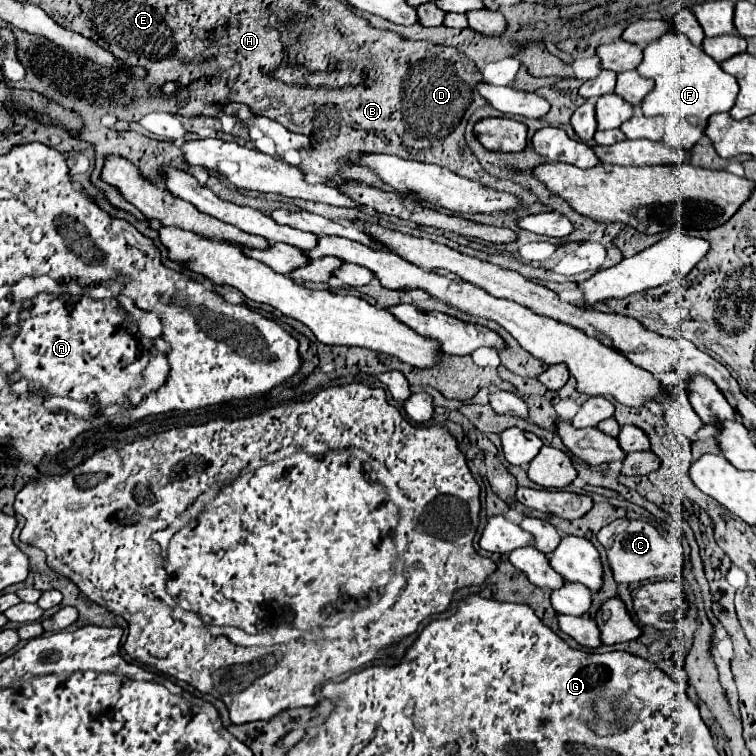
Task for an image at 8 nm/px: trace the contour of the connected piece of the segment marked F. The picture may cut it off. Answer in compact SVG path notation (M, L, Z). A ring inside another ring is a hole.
M672 29L660 39L644 47L644 59L638 65L640 75L652 75L654 89L642 101L644 115L664 115L679 119L679 130L670 127L662 138L662 143L670 147L682 147L690 150L696 141L704 135L708 117L720 111L730 111L738 95L738 83L732 75L724 73L722 67L704 53L702 47L690 43L686 35Z

